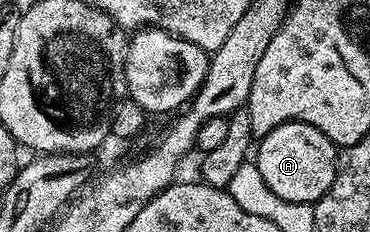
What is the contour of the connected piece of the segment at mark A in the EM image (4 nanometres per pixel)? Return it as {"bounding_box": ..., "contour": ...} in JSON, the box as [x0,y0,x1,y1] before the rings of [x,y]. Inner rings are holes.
{"bounding_box":[256,121,339,205],"contour":[[[289,121],[280,127],[276,127],[266,137],[261,138],[257,142],[256,153],[257,149],[258,158],[256,158],[256,164],[260,175],[264,177],[264,183],[276,195],[280,195],[280,199],[288,199],[292,203],[308,205],[318,201],[332,187],[334,176],[336,175],[336,167],[338,166],[339,150],[334,142],[328,139],[328,135],[316,131],[316,127],[312,127],[303,121]]]}

